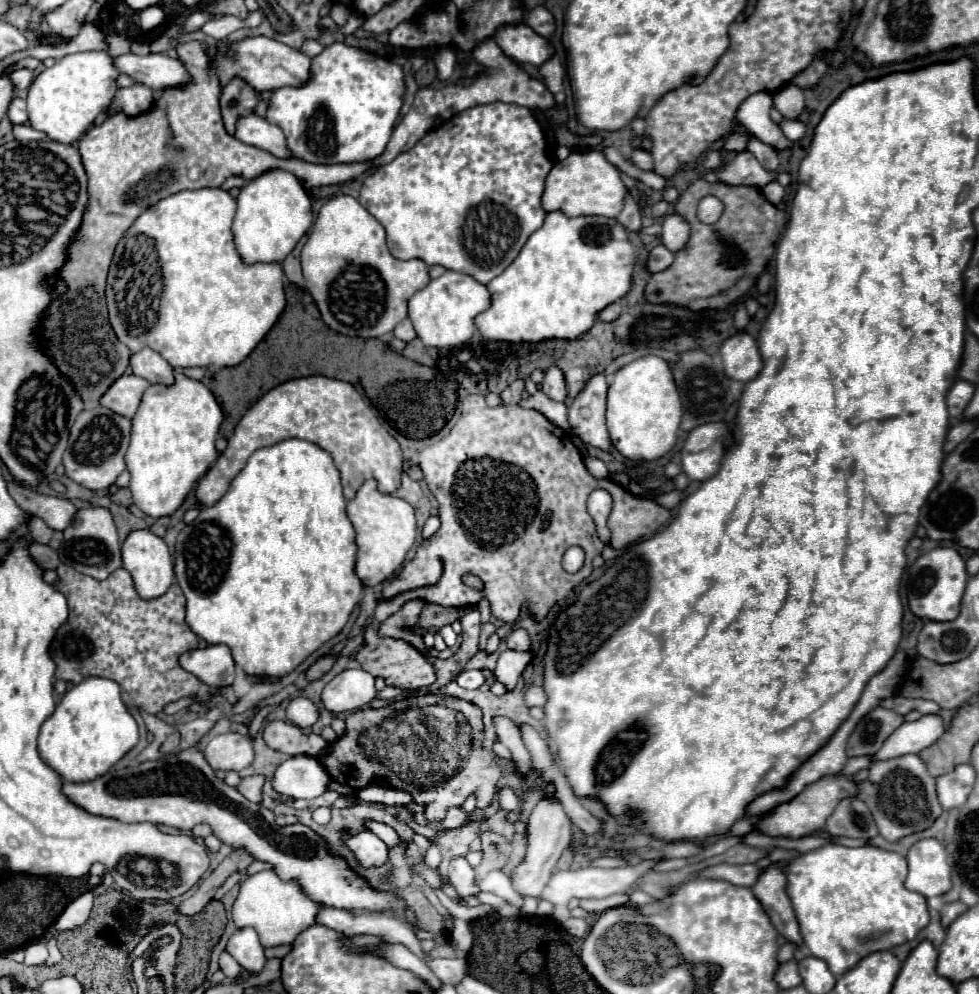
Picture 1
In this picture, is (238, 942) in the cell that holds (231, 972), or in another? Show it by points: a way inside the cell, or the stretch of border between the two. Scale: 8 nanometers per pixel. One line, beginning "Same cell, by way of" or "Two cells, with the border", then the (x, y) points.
Two cells, with the border (226, 951), (231, 956), (233, 956), (233, 958), (235, 958), (235, 960), (242, 966), (244, 972)

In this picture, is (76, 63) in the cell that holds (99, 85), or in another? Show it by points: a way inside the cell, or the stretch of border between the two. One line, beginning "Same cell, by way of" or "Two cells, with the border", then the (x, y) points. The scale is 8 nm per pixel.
Same cell, by way of (83, 74)

